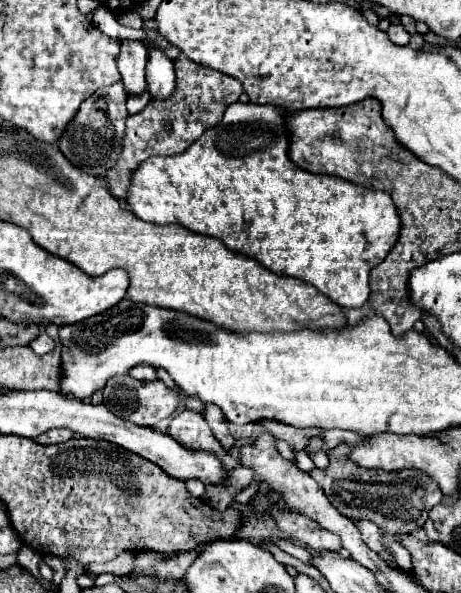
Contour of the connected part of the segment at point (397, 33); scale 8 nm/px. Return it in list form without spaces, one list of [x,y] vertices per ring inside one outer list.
[[[401,24],[391,25],[387,30],[389,39],[396,45],[406,46],[409,44],[411,35],[406,32]]]

